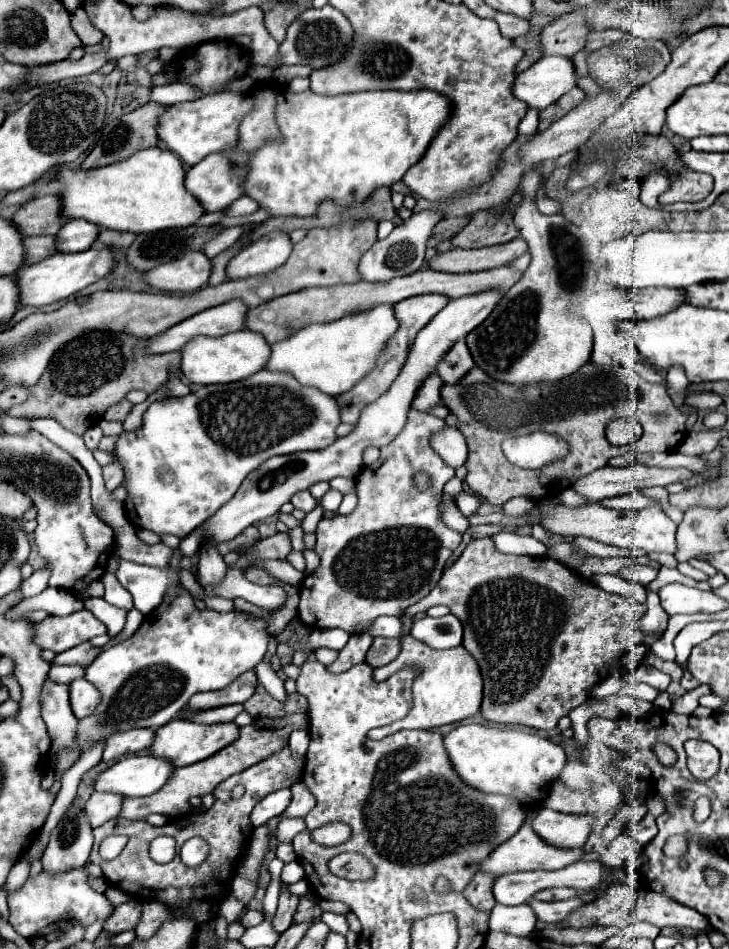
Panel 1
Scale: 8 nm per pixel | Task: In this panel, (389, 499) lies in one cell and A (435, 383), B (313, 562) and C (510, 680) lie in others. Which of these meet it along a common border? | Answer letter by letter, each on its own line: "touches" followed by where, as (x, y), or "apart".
A: touches (421, 411)
B: touches (318, 563)
C: touches (428, 593)

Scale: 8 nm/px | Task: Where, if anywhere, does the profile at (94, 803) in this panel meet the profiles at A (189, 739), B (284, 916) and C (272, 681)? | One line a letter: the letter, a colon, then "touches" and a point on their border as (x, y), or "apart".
A: apart
B: apart
C: apart

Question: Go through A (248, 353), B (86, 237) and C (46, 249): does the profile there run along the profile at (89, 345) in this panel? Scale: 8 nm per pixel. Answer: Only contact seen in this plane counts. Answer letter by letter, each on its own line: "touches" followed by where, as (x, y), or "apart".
A: touches (180, 359)
B: apart
C: apart

